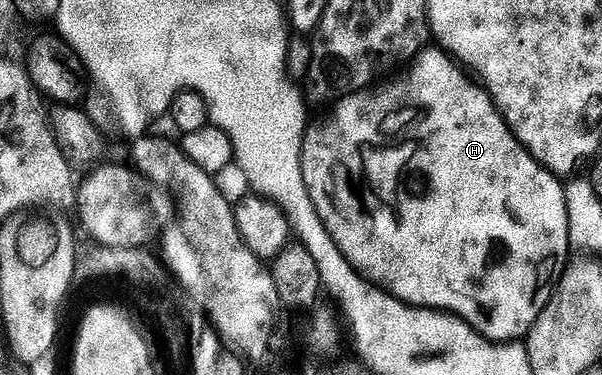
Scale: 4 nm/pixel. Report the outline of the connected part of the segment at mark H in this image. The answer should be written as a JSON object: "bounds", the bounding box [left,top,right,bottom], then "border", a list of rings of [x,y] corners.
{"bounds":[301,46,573,341],"border":[[[428,46],[410,61],[408,68],[411,69],[400,80],[388,79],[383,82],[388,84],[380,83],[364,88],[362,92],[354,92],[344,100],[336,100],[328,116],[320,120],[312,119],[308,123],[303,136],[301,170],[309,198],[313,198],[313,206],[317,214],[321,214],[321,222],[325,222],[325,230],[329,230],[333,242],[337,242],[345,258],[359,271],[360,276],[412,308],[429,308],[466,320],[486,340],[522,341],[537,322],[543,307],[551,301],[553,285],[568,267],[567,255],[573,252],[569,238],[568,193],[565,188],[563,193],[559,185],[562,184],[560,177],[548,172],[529,155],[503,120],[494,100],[448,53],[438,47]]]}

